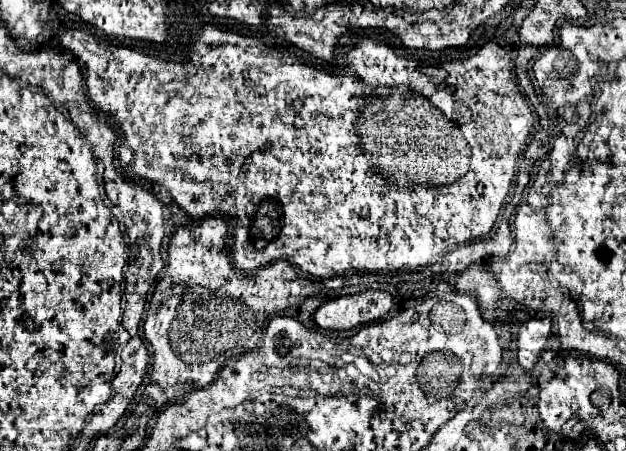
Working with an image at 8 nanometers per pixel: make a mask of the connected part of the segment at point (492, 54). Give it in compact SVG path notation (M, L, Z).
M203 26L199 40L186 49L188 62L167 62L157 56L139 54L131 48L103 42L83 30L69 30L61 34L61 44L69 48L79 60L87 66L87 94L91 96L97 110L107 116L117 118L123 128L125 140L119 146L119 162L129 164L129 176L147 178L153 184L165 188L175 202L193 218L201 220L205 216L221 214L233 220L235 226L235 242L233 242L233 257L231 262L239 270L259 270L263 266L273 264L273 260L287 260L299 270L319 278L333 278L343 272L397 272L397 270L417 270L429 266L441 258L445 250L453 250L459 244L471 242L475 238L485 238L497 216L501 214L501 206L505 196L509 194L511 178L515 174L515 164L521 146L527 142L527 136L533 128L533 114L519 90L519 84L511 76L511 58L509 54L495 42L485 44L475 56L469 60L455 62L455 88L443 84L443 88L435 86L425 68L415 60L405 60L395 56L395 52L373 40L359 40L353 52L347 58L353 58L353 70L361 66L361 78L353 76L355 72L347 70L347 74L325 74L315 68L307 68L299 62L291 63L291 58L269 47L258 39L249 36L239 36L231 32L217 30L215 26Z

